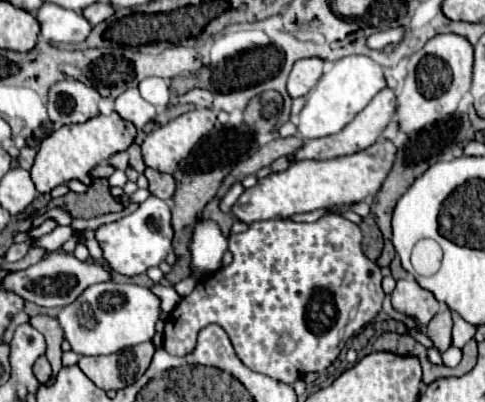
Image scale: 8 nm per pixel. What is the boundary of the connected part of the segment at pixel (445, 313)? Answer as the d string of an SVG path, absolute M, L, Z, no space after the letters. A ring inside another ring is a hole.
M443 307L443 311L439 311L427 325L425 329L425 335L433 341L433 347L439 349L441 353L449 349L451 345L451 327L453 327L453 321L451 321L451 311L447 307Z

